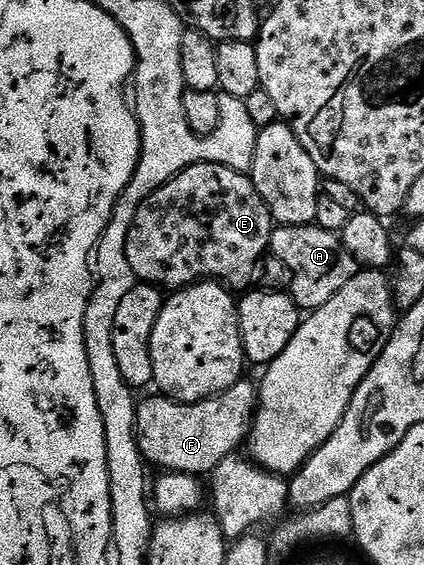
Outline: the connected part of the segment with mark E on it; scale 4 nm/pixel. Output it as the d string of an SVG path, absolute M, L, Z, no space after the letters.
M196 163L142 201L125 242L125 256L134 276L158 289L180 289L202 281L216 281L241 293L254 286L274 230L273 214L246 172L231 169L225 163Z

